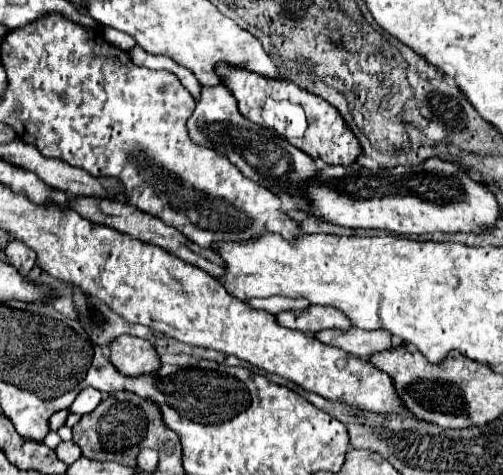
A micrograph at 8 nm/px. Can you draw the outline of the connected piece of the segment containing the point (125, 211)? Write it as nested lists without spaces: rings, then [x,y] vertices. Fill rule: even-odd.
[[[76,196],[70,200],[70,206],[82,216],[82,218],[88,218],[90,222],[94,224],[102,224],[102,226],[108,226],[108,228],[114,228],[122,234],[128,234],[140,242],[146,242],[146,244],[154,244],[174,256],[178,256],[180,260],[184,262],[190,262],[192,266],[196,268],[202,268],[204,272],[208,272],[210,276],[218,278],[222,276],[224,272],[224,264],[222,264],[222,258],[218,258],[210,248],[200,248],[198,244],[194,244],[192,240],[188,240],[186,236],[182,236],[182,232],[178,232],[176,228],[170,228],[166,224],[162,224],[162,220],[150,216],[150,214],[144,214],[142,210],[134,208],[132,204],[126,204],[126,202],[120,202],[120,200],[112,200],[112,198],[94,198],[94,196]]]

